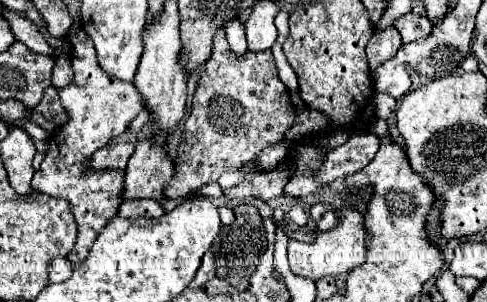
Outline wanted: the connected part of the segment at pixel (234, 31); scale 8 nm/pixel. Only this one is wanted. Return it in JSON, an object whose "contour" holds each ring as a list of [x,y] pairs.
{"contour":[[[238,20],[228,22],[226,40],[228,40],[232,52],[236,52],[236,54],[244,54],[246,52],[246,34],[244,34],[244,26]]]}

